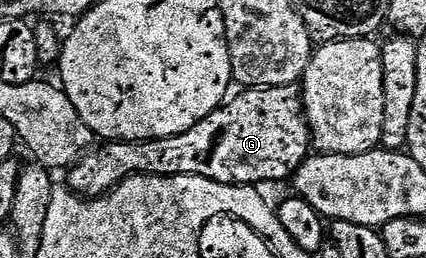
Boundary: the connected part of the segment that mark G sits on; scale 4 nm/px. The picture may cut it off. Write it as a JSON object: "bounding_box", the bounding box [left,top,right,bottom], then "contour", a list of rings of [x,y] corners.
{"bounding_box":[68,88,311,198],"contour":[[[246,88],[238,93],[227,106],[215,109],[194,128],[178,136],[166,140],[105,142],[94,152],[86,151],[68,169],[68,191],[82,198],[96,198],[112,192],[129,176],[198,176],[211,182],[242,186],[261,186],[264,180],[288,181],[311,152],[311,137],[301,113],[298,89]]]}

